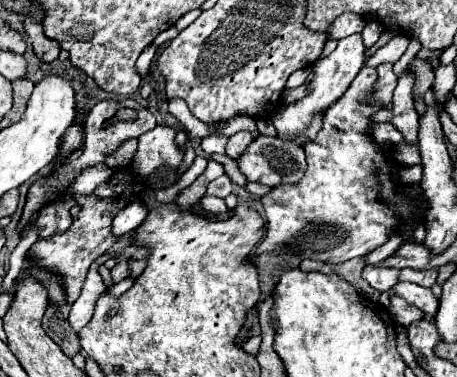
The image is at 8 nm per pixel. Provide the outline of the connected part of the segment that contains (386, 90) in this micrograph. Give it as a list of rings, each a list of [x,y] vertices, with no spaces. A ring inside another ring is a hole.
[[[380,64],[376,70],[378,70],[378,80],[374,84],[374,96],[370,104],[386,108],[392,102],[392,92],[398,84],[398,78],[392,72],[392,64]]]

